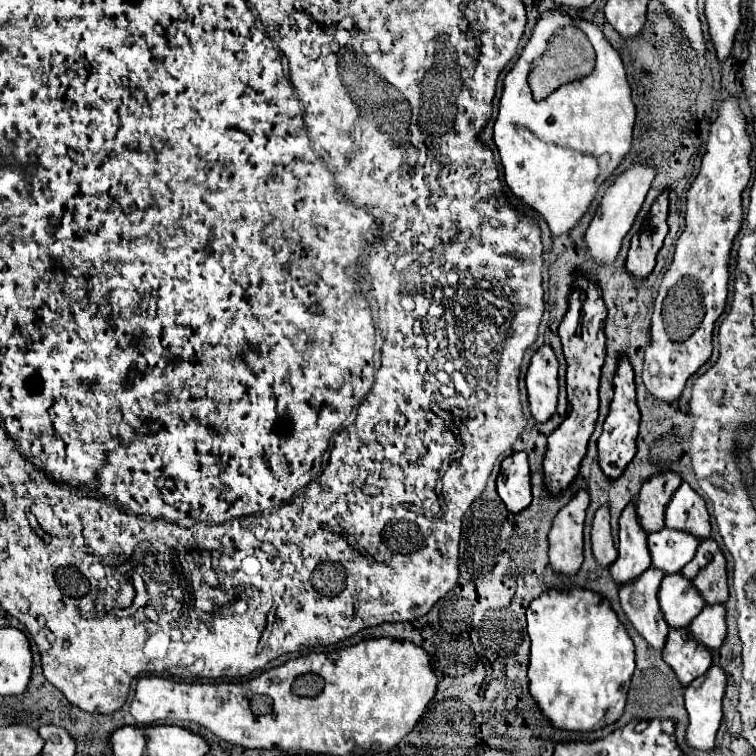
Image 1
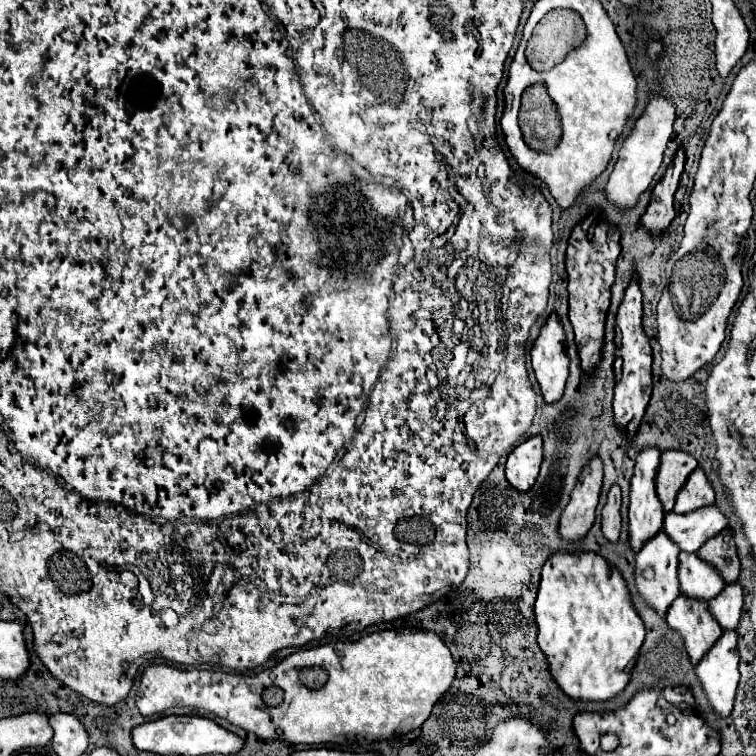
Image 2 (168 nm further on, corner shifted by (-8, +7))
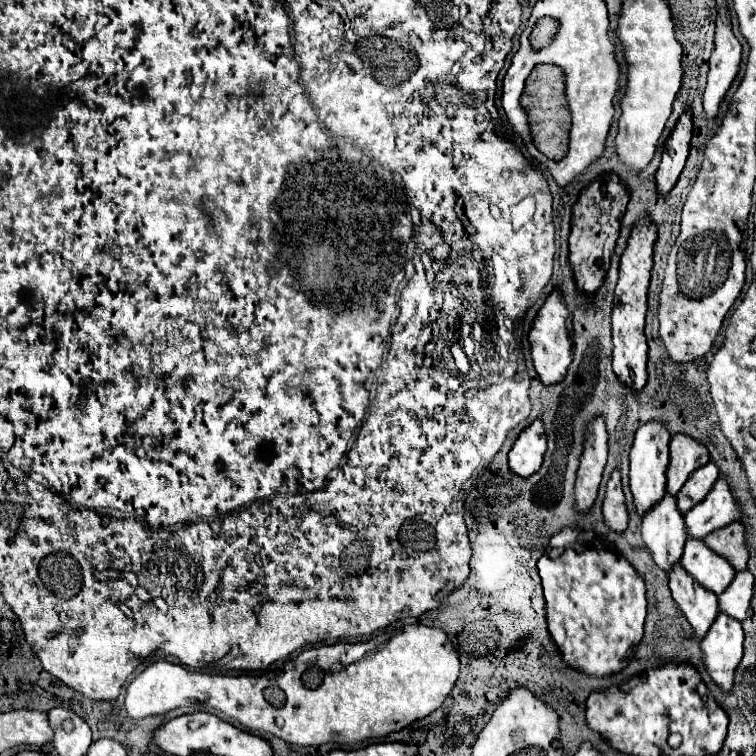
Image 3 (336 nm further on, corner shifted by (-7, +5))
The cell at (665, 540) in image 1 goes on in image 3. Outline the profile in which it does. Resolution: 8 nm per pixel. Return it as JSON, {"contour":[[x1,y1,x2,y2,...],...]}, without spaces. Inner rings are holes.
{"contour":[[719,478,707,498,693,506,683,518,687,536,697,540,703,540,713,530,739,520,739,506,727,486,727,480]]}

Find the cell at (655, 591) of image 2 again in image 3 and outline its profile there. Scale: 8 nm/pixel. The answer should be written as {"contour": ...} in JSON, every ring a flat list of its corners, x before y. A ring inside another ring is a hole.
{"contour":[[665,494,663,500,643,516,641,528,645,548,665,574,671,574,679,564,687,540,683,514,679,514,675,502,675,496]]}

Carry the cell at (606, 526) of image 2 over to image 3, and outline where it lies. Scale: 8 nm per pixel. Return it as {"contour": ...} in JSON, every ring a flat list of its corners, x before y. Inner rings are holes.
{"contour":[[617,470,611,474,611,480,607,482,607,496,605,496,605,502,603,502,603,516,605,516,605,524,613,532,625,532,629,518,627,518,625,496,623,496,623,490,621,490,621,478,619,478]]}

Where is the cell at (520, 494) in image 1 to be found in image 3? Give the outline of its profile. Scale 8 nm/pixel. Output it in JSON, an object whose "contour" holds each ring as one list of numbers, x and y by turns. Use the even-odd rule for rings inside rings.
{"contour":[[535,420,531,426,527,426,519,434,517,442,513,444,513,448,509,452,509,468,517,476,527,478,541,468,545,450,547,450,545,430,543,430,541,420]]}

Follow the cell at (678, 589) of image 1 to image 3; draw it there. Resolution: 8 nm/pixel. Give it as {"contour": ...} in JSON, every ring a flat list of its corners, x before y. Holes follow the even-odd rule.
{"contour":[[689,538,685,542,685,552,681,556,681,566,695,582,703,588,711,590,713,594,721,594,733,580,735,570,727,560,705,546,703,540]]}

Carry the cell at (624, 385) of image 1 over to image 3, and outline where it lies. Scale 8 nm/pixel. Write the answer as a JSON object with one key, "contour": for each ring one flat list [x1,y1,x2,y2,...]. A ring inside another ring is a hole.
{"contour":[[649,220,635,224,627,248,619,264,619,282,615,288,615,306,613,306,613,372,619,382,633,392,643,390,647,384,647,340,643,334,645,312,647,312,647,288,649,272,653,266,653,242,657,240,657,228]]}

